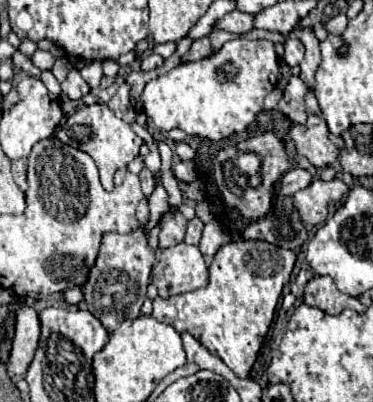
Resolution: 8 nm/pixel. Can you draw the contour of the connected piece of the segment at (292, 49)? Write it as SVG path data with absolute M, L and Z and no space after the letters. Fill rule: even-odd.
M287 39L287 41L285 41L285 55L283 55L283 59L285 59L285 63L287 63L289 67L299 65L301 59L303 59L303 53L305 53L303 43L299 43L297 39L295 39L295 41L293 41L293 39Z

